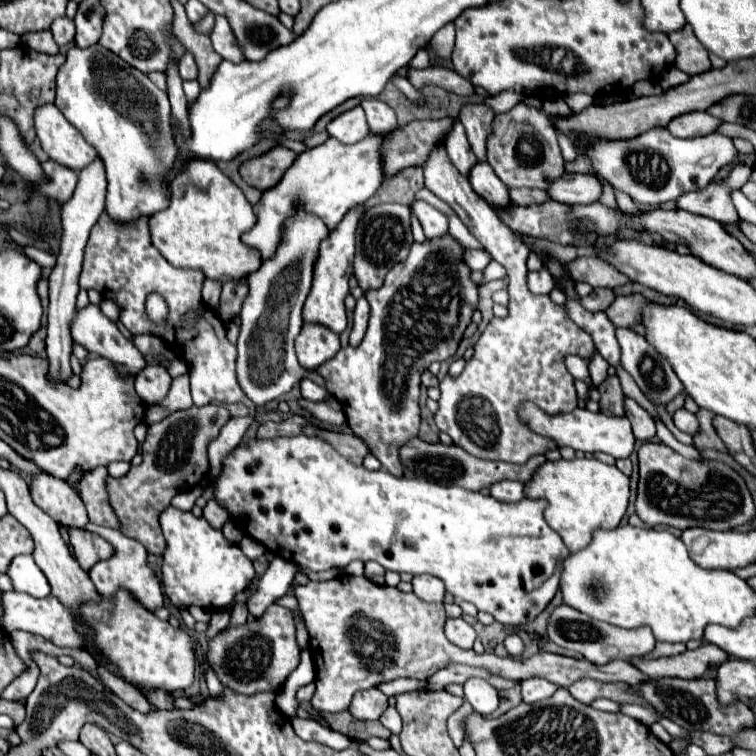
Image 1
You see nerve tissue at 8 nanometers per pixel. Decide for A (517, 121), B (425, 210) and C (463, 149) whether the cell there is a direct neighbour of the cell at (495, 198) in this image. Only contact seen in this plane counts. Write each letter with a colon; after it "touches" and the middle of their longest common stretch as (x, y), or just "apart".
A: touches (497, 175)
B: apart
C: touches (470, 170)

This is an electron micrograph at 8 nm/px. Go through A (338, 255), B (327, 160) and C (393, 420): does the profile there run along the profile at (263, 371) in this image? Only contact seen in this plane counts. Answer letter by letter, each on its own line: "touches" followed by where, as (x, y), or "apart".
A: touches (312, 277)
B: touches (289, 219)
C: touches (322, 377)

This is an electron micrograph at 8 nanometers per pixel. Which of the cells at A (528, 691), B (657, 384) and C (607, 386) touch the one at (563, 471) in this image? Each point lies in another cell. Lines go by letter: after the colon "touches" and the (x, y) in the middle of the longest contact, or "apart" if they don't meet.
A: apart
B: apart
C: apart

